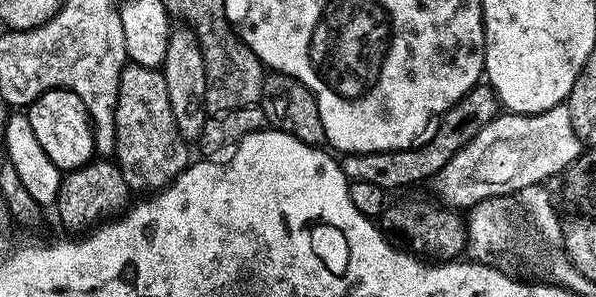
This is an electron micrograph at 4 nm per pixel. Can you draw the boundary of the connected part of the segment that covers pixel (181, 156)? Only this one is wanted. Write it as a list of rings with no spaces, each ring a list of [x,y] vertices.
[[[127,65],[120,80],[116,128],[116,164],[121,168],[131,191],[161,192],[185,174],[191,165],[191,147],[176,124],[176,116],[172,116],[172,100],[168,96],[166,75],[161,69]]]

